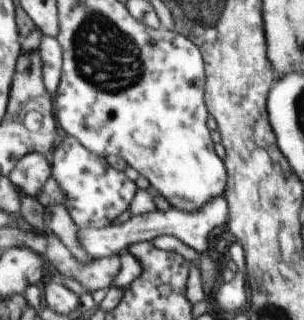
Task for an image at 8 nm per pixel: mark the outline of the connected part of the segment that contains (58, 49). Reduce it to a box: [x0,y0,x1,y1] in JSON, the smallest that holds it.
[38,36,64,96]

